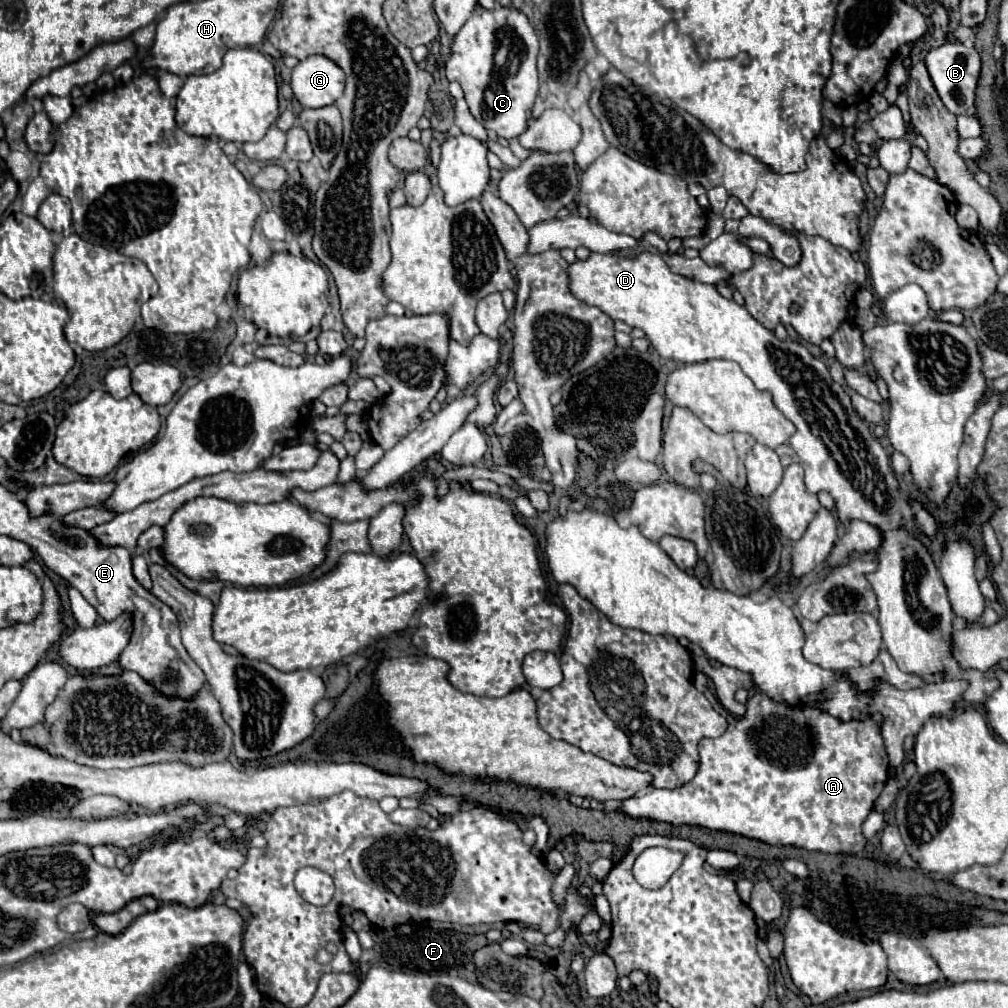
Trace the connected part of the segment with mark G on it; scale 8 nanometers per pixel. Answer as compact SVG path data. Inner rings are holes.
M310 56L292 70L292 90L304 108L334 104L344 92L346 76L336 62L326 56Z

